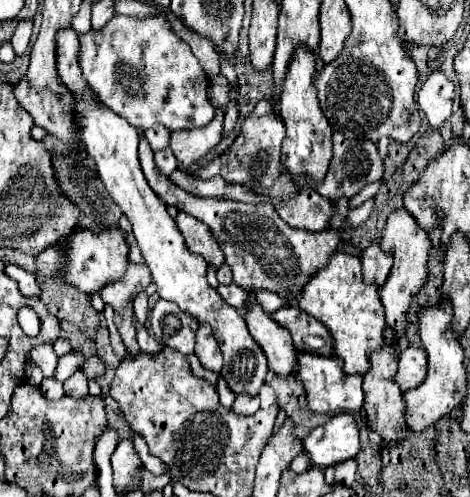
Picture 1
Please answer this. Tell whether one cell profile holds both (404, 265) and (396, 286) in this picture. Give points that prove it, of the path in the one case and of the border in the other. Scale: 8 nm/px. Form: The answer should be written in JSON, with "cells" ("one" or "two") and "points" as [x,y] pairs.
{"cells":"one","points":[[403,276]]}

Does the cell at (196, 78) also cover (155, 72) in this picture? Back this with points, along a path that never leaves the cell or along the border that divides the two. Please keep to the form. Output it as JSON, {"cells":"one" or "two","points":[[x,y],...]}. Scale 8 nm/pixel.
{"cells":"one","points":[[175,77]]}

